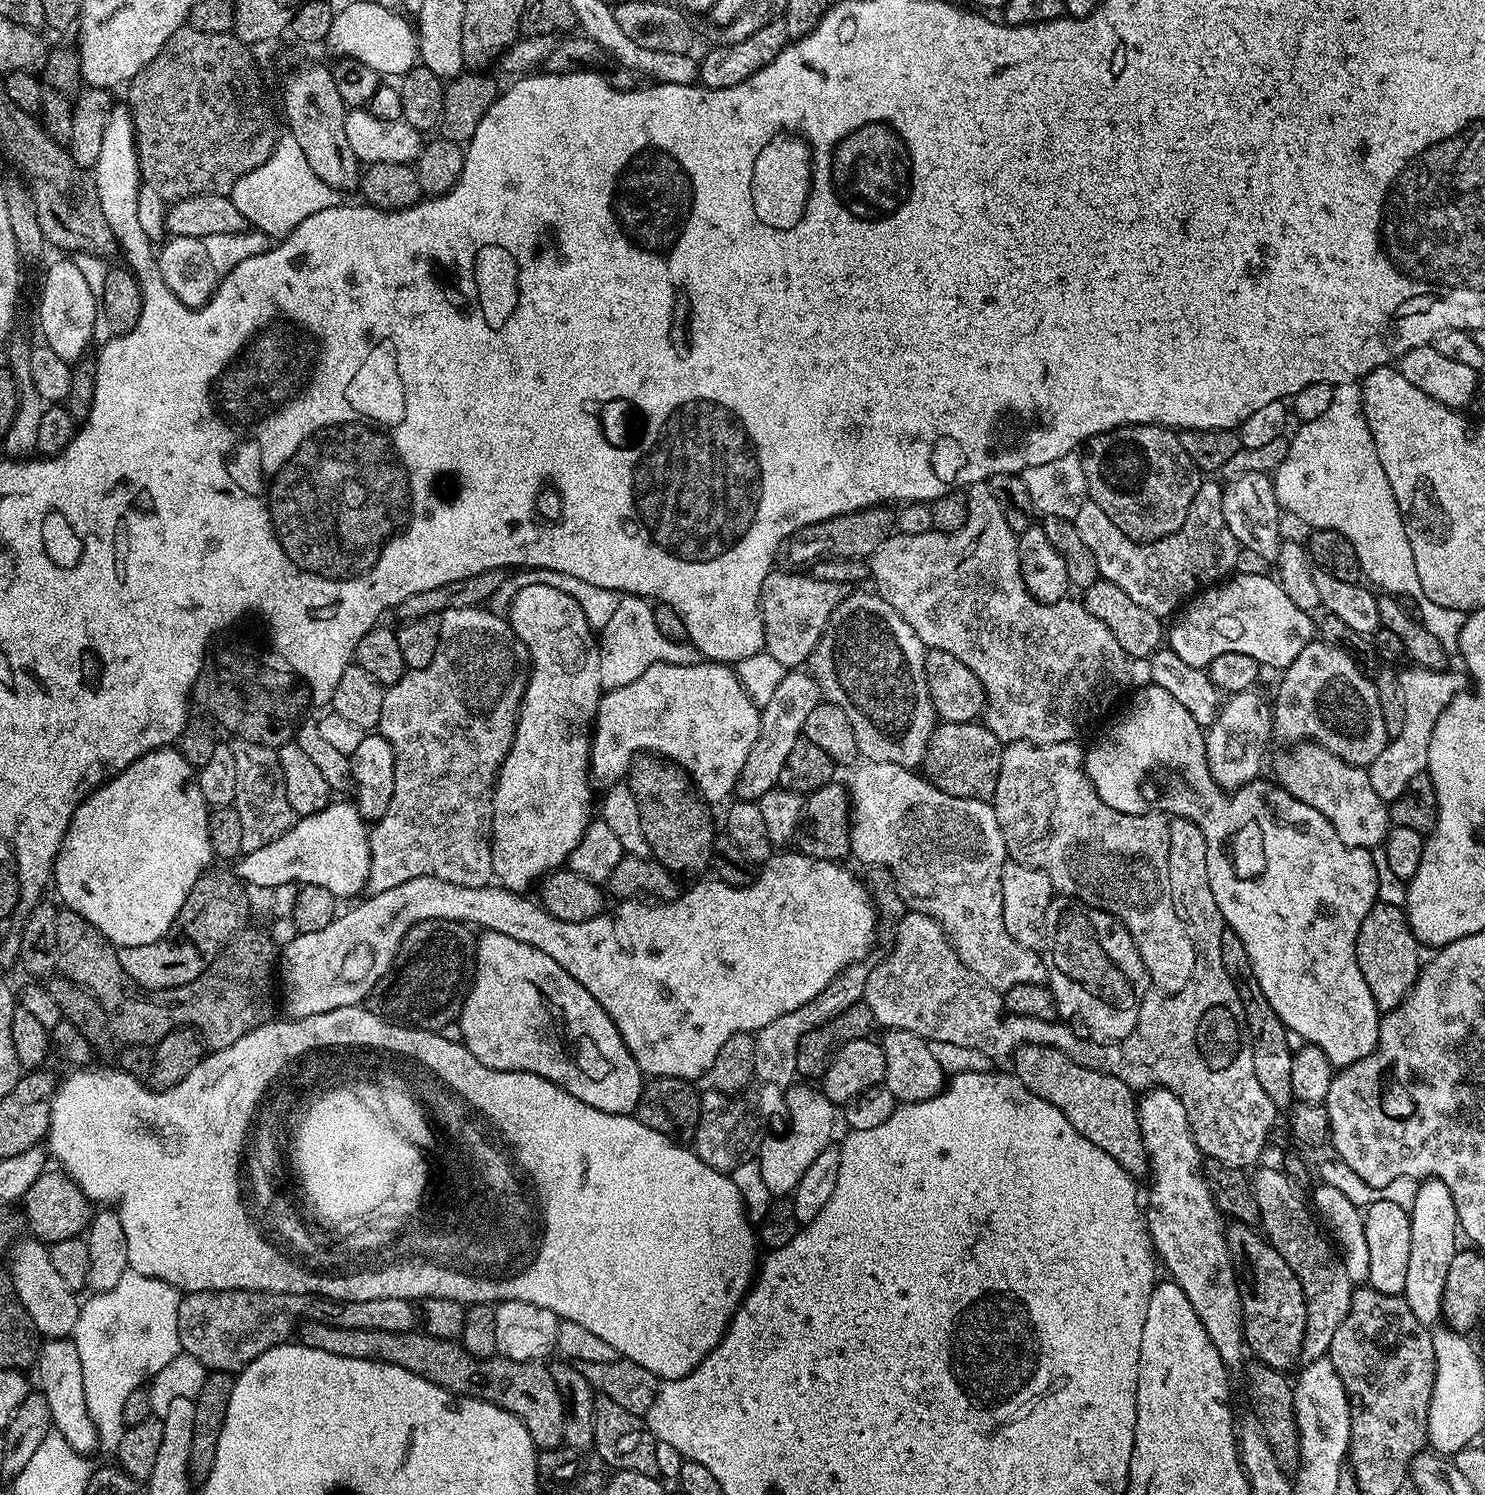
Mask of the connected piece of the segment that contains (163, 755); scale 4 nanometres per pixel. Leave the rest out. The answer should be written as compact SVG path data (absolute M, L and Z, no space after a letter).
M175 747L155 748L153 752L148 752L142 758L138 758L130 766L126 766L126 770L119 776L113 776L112 779L104 781L99 788L95 788L74 810L54 865L54 888L56 884L57 894L64 899L63 907L82 914L82 918L86 918L86 922L90 922L90 926L100 931L117 949L146 946L163 940L171 932L172 924L182 910L190 890L194 890L198 878L209 871L211 864L208 863L213 863L214 857L208 837L209 811L210 806L202 798L202 790L194 775L194 769L190 766L190 762L186 762L186 758L182 758L182 754Z

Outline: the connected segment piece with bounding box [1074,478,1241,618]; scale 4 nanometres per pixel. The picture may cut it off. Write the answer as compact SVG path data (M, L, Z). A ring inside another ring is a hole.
M1201 479L1198 494L1194 494L1194 502L1190 502L1186 522L1182 522L1174 534L1152 544L1140 544L1122 534L1122 530L1106 518L1106 510L1102 510L1102 506L1085 500L1074 523L1082 542L1086 542L1090 554L1094 554L1100 579L1122 586L1138 606L1161 618L1171 617L1189 598L1223 581L1235 569L1241 547L1234 534L1230 534L1230 526L1226 526L1226 514L1222 512L1224 490L1221 481L1217 480Z

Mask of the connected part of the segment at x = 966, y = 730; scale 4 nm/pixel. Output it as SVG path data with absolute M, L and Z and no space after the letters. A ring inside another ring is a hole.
M940 722L926 746L922 772L933 786L954 798L991 801L998 786L1003 753L1004 744L983 722Z

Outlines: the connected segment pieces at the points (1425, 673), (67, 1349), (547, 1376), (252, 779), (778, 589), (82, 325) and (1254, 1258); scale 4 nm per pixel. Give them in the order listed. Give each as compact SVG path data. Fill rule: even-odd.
M1408 666L1405 672L1399 673L1402 698L1406 698L1406 722L1402 725L1402 734L1391 737L1382 754L1378 754L1378 758L1374 758L1374 762L1367 765L1370 786L1374 786L1378 798L1385 802L1397 800L1402 790L1410 786L1410 780L1426 771L1434 722L1438 722L1442 710L1450 706L1452 699L1467 689L1464 687L1469 687L1469 677L1463 671L1452 671L1438 672L1429 668Z
M68 1338L47 1339L41 1345L34 1372L38 1374L38 1390L46 1398L47 1405L50 1406L55 1431L62 1434L66 1438L67 1444L80 1455L89 1455L93 1449L96 1450L99 1445L99 1436L93 1420L89 1416L88 1407L86 1406L86 1392L83 1385L81 1358L78 1357L75 1343Z
M304 1320L298 1328L299 1343L310 1346L310 1350L322 1350L325 1354L338 1354L338 1358L358 1358L359 1360L377 1360L390 1366L402 1366L402 1370L410 1370L410 1374L418 1374L418 1378L426 1378L426 1382L434 1382L434 1386L444 1388L456 1396L469 1396L475 1400L485 1400L518 1418L522 1426L530 1434L537 1449L559 1448L564 1444L564 1396L558 1394L558 1386L554 1386L551 1367L540 1362L514 1362L505 1360L499 1355L489 1360L474 1358L455 1340L443 1340L429 1336L423 1330L411 1332L395 1332L394 1330L362 1330L325 1324L323 1320Z
M237 739L231 741L230 747L238 778L238 786L234 786L234 807L242 821L242 846L244 852L253 852L258 846L266 846L290 830L298 817L290 802L286 802L279 751L270 746L258 746L258 742Z
M800 570L769 572L760 587L758 624L764 634L764 647L786 670L796 670L807 665L814 646L825 639L828 619L833 619L842 599L841 585L816 580Z
M60 258L48 268L48 273L44 276L44 289L40 292L40 332L44 335L43 343L58 358L69 362L76 362L76 359L83 354L88 348L88 343L92 340L92 335L96 332L96 320L98 324L98 302L94 298L92 291L89 289L85 276L81 275L78 266L72 258Z
M1232 1222L1226 1235L1232 1262L1240 1281L1240 1301L1244 1319L1244 1343L1257 1361L1274 1370L1287 1373L1301 1363L1308 1317L1308 1300L1302 1282L1290 1270L1286 1258L1255 1227Z

